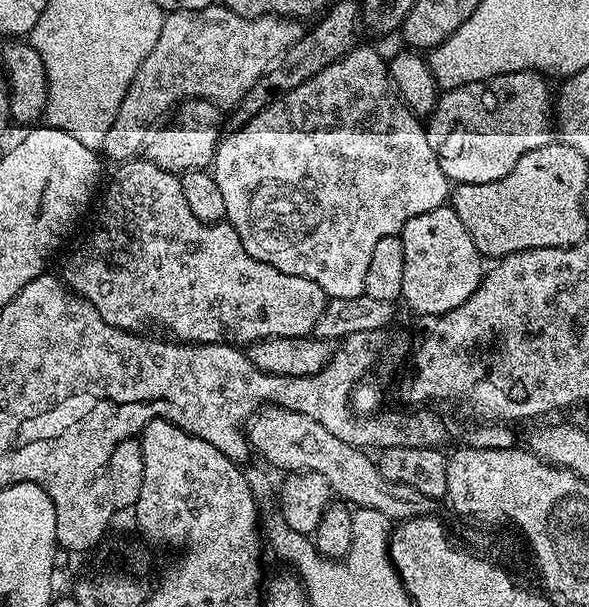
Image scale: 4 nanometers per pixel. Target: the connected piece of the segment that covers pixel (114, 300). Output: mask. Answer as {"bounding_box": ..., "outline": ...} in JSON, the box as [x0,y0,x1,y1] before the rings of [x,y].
{"bounding_box":[62,157,326,345],"outline":[[[137,157],[121,162],[120,167],[112,175],[112,180],[103,188],[104,208],[96,215],[96,228],[88,235],[84,247],[80,247],[72,255],[72,267],[68,267],[62,274],[65,284],[70,285],[75,294],[88,300],[90,306],[95,309],[110,325],[114,325],[123,331],[139,332],[140,323],[157,323],[160,327],[165,327],[169,331],[167,334],[173,340],[186,343],[231,343],[233,345],[251,345],[259,343],[262,339],[277,339],[278,337],[302,337],[311,336],[314,325],[318,317],[322,317],[322,309],[326,302],[326,296],[323,289],[314,285],[306,277],[294,277],[290,273],[282,273],[274,269],[274,265],[266,265],[250,253],[242,245],[238,233],[233,229],[232,224],[227,221],[219,223],[203,223],[190,213],[190,205],[186,205],[186,196],[182,194],[182,185],[180,184],[180,175],[162,169],[154,165],[146,157]]]}

